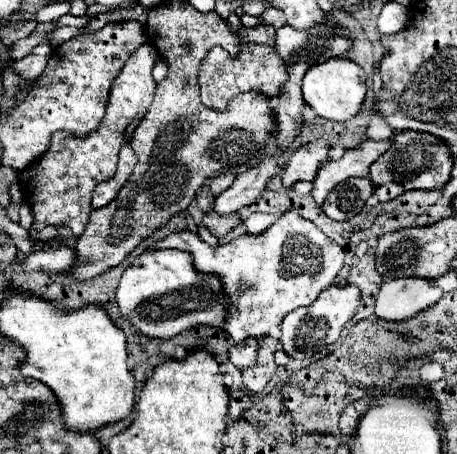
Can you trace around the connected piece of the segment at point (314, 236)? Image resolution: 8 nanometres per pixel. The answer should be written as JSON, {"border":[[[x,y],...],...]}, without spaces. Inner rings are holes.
{"border":[[[295,210],[285,212],[271,228],[263,234],[243,234],[229,244],[209,248],[199,242],[199,236],[185,230],[159,240],[153,250],[179,248],[191,252],[195,268],[199,272],[221,274],[225,292],[233,300],[225,332],[233,342],[245,338],[267,336],[273,326],[279,326],[283,318],[299,306],[311,304],[321,290],[333,284],[335,276],[343,266],[343,248],[325,236],[311,220],[305,220]]]}

